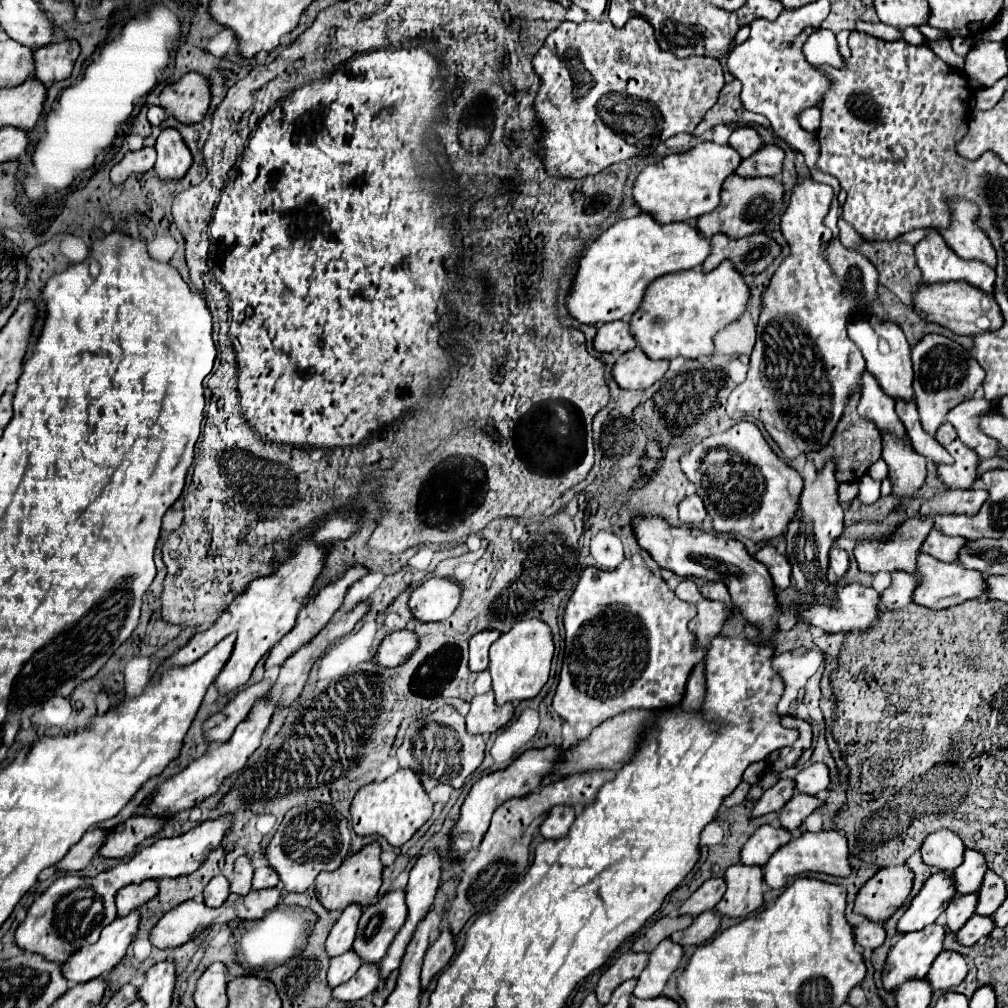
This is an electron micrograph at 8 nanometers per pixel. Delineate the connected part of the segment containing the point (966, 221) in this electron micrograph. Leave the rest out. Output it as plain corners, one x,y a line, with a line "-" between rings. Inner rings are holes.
954,200
954,222
948,230
940,230
940,234
960,258
980,260
990,268
996,268
994,246
974,224
974,216
978,216
978,208
974,208
974,204
966,200

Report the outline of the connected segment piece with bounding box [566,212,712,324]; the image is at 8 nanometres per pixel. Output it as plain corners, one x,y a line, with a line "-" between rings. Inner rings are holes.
640,212
634,218
622,218
602,232
582,254
572,292
566,300
570,316
584,324
632,318
640,308
650,282
670,272
702,266
710,250
710,240
690,222
660,224
646,212

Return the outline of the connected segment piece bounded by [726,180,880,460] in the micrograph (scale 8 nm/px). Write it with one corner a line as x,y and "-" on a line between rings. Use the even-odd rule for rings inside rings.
800,180
798,186
792,190
788,210
782,216
782,224
780,224
784,238
790,244
790,256
778,266
768,290
764,292
762,306
766,312
760,312
758,338
750,356
748,378
734,388
726,404
726,412
734,420
742,420
742,418
760,420
788,460
798,458
802,452
822,450
830,442
852,388
860,384
862,374
866,372
864,358
860,356
858,348
848,338
848,332
846,332
848,322
860,312
872,314
870,308
878,302
880,282
878,282
876,266
870,260
866,260
866,256
862,256
860,252
844,248
840,240
832,234
832,230
824,226
824,218
830,212
832,200
834,200
832,186
820,184
814,180
-
802,250
810,254
812,258
810,262
814,262
816,266
818,266
818,258
822,260
822,254
824,254
832,274
836,276
840,284
834,284
834,286
832,284
800,284

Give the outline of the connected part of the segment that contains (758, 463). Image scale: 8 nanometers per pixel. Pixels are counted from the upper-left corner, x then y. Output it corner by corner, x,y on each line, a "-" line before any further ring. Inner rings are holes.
740,422
722,434
706,438
680,458
680,466
688,480
694,482
696,494
704,500
720,534
766,542
782,536
796,516
804,482
794,468
772,452
760,428
752,422
-
768,522
772,528
766,528

